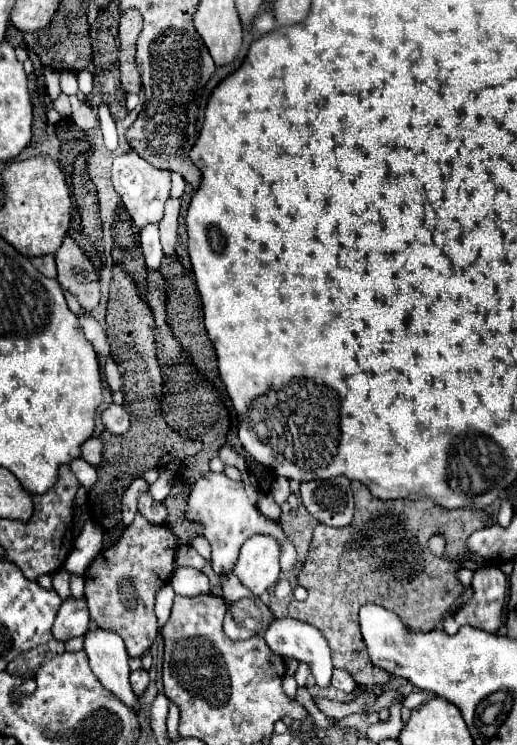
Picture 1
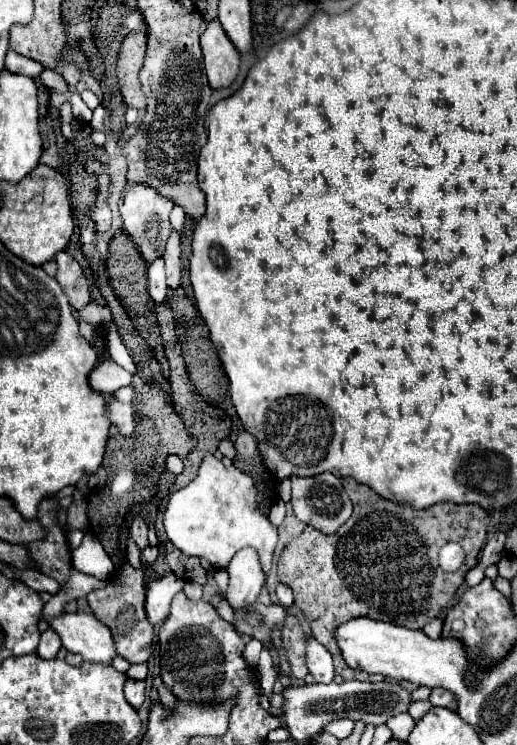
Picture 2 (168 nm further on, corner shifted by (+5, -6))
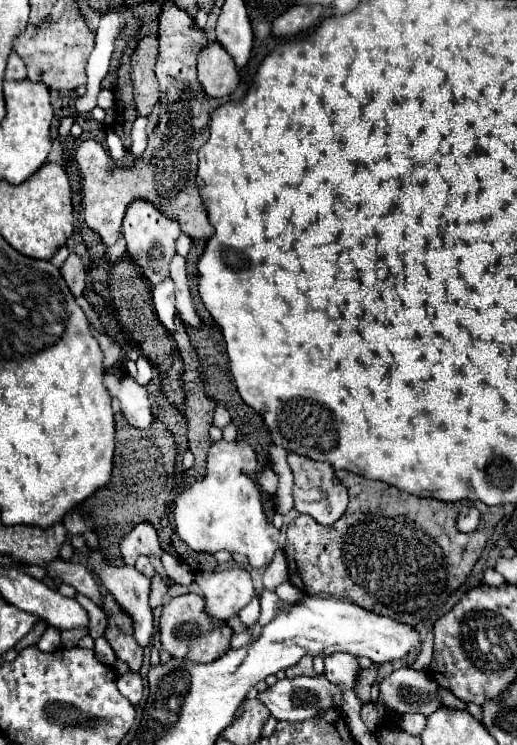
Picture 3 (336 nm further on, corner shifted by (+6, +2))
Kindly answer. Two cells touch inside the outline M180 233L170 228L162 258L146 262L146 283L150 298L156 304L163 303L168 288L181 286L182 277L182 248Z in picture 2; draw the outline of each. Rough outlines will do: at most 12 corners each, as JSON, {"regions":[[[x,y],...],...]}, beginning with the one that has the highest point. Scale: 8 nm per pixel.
{"regions":[[[170,228],[162,251],[168,288],[181,286],[180,233]],[[162,258],[146,262],[150,298],[163,303],[168,286]]]}

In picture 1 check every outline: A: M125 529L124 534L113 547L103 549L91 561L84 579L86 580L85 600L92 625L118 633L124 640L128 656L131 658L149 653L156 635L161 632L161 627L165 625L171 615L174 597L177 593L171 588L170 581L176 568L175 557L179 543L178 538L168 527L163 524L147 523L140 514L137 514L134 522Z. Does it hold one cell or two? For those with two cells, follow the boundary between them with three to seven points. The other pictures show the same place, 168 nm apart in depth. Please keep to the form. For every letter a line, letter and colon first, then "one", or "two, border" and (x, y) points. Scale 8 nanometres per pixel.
A: two, border (169, 584), (164, 584), (154, 597), (154, 614), (157, 625), (160, 628)

